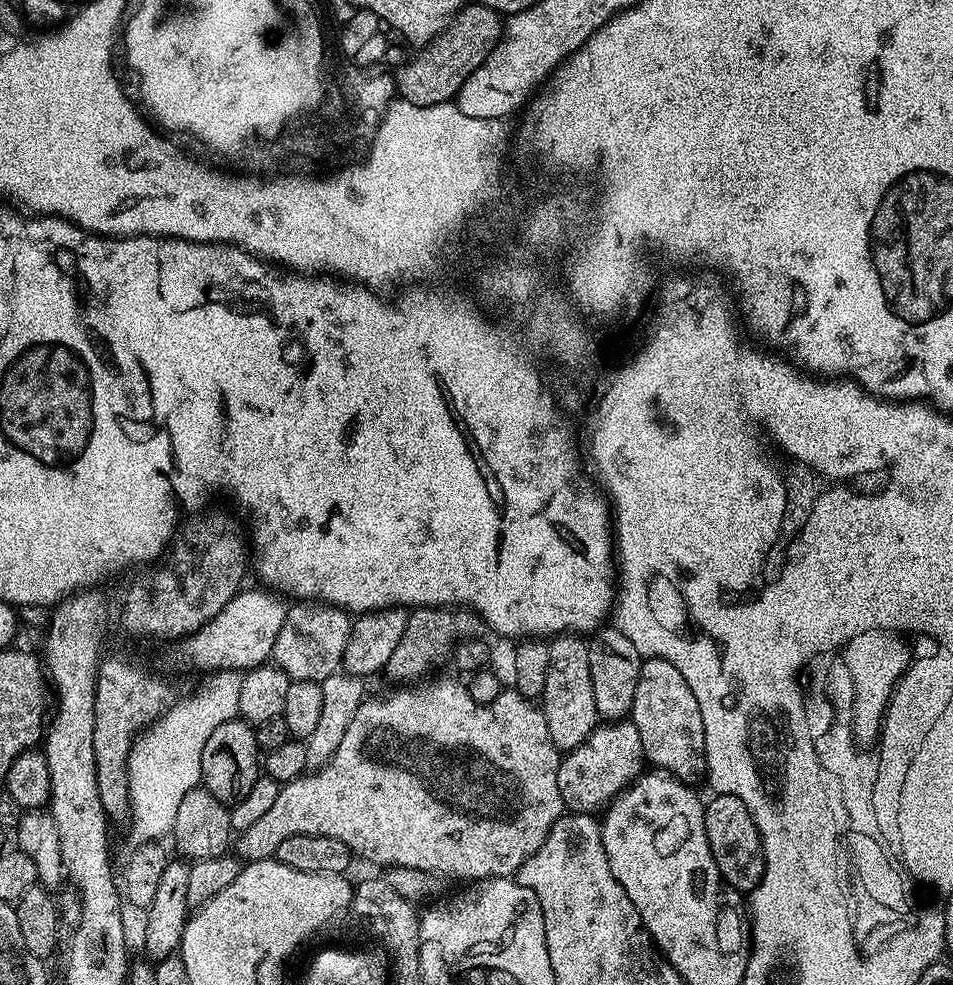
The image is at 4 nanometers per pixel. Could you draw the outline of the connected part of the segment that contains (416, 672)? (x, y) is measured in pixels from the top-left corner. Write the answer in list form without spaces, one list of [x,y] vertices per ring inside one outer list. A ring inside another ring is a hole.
[[[445,606],[443,608],[413,608],[408,612],[408,625],[398,641],[386,676],[396,680],[392,682],[420,682],[439,664],[449,663],[455,653],[456,645],[462,640],[472,640],[481,635],[482,621],[477,613],[463,606]]]

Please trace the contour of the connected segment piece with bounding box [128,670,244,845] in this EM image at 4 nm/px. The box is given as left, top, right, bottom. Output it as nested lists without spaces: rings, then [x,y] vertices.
[[[222,670],[211,673],[204,684],[204,692],[196,692],[185,700],[177,699],[160,718],[152,723],[151,728],[145,728],[137,736],[128,755],[128,807],[130,821],[128,836],[133,845],[145,844],[151,840],[165,839],[174,826],[174,818],[178,818],[178,805],[190,790],[194,790],[201,783],[202,750],[210,739],[210,734],[222,726],[222,722],[230,722],[240,716],[238,697],[242,690],[244,672]]]

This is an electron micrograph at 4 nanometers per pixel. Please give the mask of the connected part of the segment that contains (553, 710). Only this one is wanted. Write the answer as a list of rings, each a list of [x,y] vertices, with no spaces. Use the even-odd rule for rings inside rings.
[[[561,634],[551,637],[550,670],[546,673],[546,686],[542,707],[546,726],[550,726],[550,738],[561,753],[578,747],[598,726],[594,706],[594,682],[590,682],[590,654],[588,640],[580,634]]]

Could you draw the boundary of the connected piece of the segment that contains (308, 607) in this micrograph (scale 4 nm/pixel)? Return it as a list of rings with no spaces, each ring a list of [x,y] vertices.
[[[296,602],[288,608],[272,647],[271,659],[287,674],[289,681],[324,680],[341,671],[353,617],[342,608],[323,602]]]

